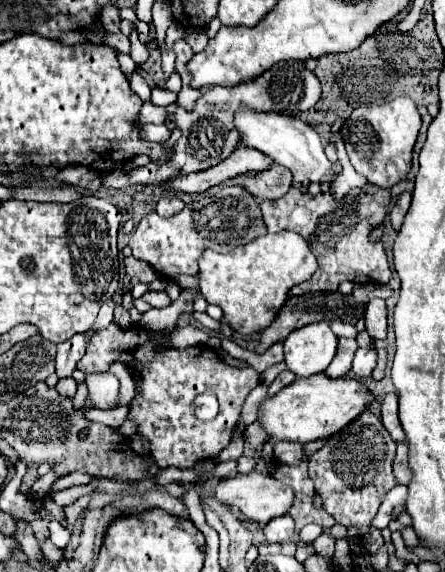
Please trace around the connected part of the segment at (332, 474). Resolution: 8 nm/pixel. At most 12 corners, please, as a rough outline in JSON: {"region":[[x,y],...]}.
{"region":[[371,410],[309,456],[323,508],[369,534],[395,440]]}

